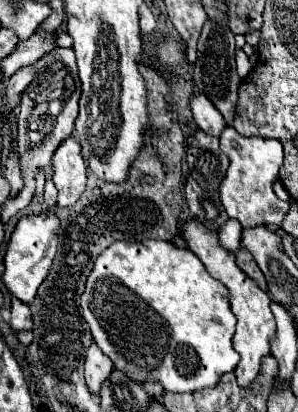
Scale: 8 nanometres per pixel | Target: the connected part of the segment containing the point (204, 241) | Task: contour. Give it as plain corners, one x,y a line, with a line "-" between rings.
188,219
184,223
184,227
180,229
180,235
186,243
186,249
190,249
204,263
206,271
214,279
224,283
226,289
230,291
230,309
238,319
236,333
232,337
232,347
236,349
236,353
240,353
240,361
238,361
234,373
238,377
238,383
242,387
248,387
260,371
262,357
270,355
270,339
274,337
274,331
276,331
276,323
274,323
274,317
272,317
272,311
270,311
270,297
268,297
268,293
260,291
258,285
236,265
234,253
226,251
220,245
218,231
208,231
204,225
200,225
200,221

